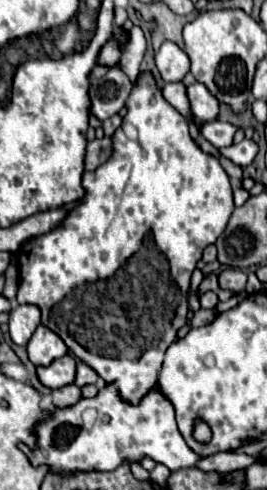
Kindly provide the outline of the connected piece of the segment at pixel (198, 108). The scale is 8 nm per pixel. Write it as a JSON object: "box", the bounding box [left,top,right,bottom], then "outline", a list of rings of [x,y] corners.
{"box":[187,83,219,121],"outline":[[[203,83],[189,85],[187,95],[191,101],[191,113],[197,121],[215,121],[219,117],[219,101],[207,91]]]}

